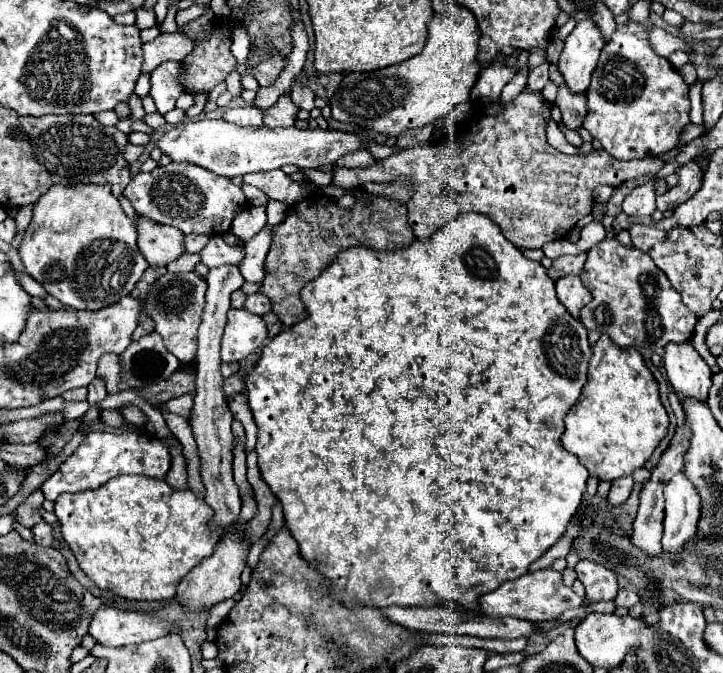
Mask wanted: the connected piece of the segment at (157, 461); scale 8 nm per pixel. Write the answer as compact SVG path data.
M109 432L89 433L72 456L68 456L60 468L42 484L46 500L56 500L66 492L82 492L106 484L110 478L120 474L144 474L150 478L164 480L170 470L172 454L166 442L158 440L150 432L128 432L123 434Z

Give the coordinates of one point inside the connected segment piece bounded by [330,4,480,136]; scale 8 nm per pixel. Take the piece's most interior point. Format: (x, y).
(416, 92)

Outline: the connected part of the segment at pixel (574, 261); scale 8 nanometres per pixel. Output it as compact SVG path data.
M578 254L578 256L560 256L552 262L552 268L548 268L548 276L556 282L558 278L570 276L570 274L580 274L582 266L586 262L586 254Z

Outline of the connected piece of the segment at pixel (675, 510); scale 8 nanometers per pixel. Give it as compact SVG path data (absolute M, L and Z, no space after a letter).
M676 474L664 488L666 516L662 550L678 554L684 550L696 534L696 522L700 514L700 498L690 480L684 474Z

